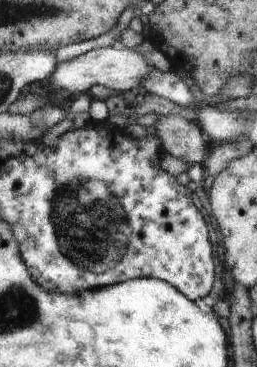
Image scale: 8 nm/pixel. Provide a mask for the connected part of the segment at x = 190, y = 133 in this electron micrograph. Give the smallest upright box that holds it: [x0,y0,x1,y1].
[155,114,206,166]

